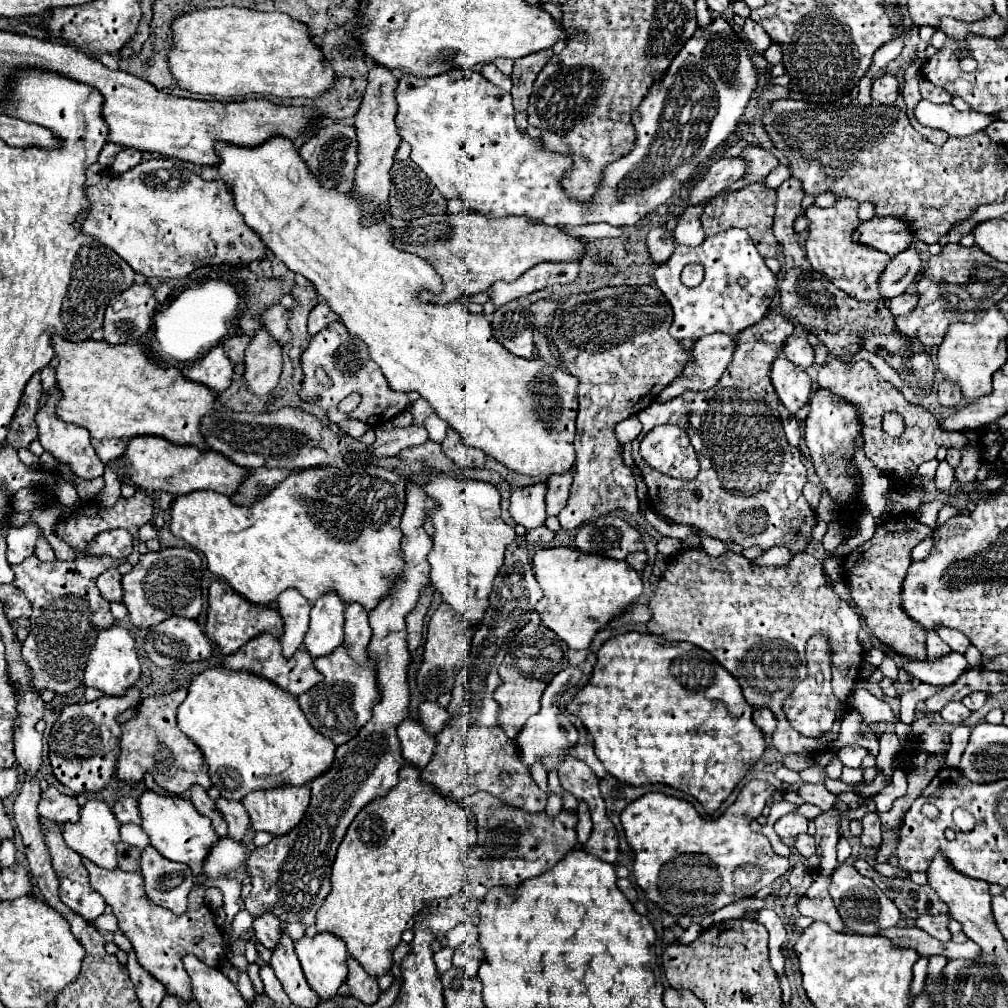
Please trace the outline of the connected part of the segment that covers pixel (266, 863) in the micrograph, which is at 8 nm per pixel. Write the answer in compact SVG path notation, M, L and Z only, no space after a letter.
M407 482L405 486L405 510L401 516L401 548L407 568L403 578L395 584L393 596L387 596L379 602L375 610L369 612L369 622L373 628L373 636L369 642L369 658L375 662L377 688L381 690L381 702L375 704L371 720L359 730L355 740L337 746L335 764L311 784L311 804L303 816L303 820L287 834L273 838L267 846L255 848L245 862L245 868L251 876L251 892L245 898L245 908L249 914L261 916L265 908L275 912L281 922L301 922L311 926L315 922L315 914L321 908L323 900L331 892L331 866L337 854L337 848L357 816L361 808L369 802L383 798L391 786L397 784L399 768L403 766L397 726L407 718L409 706L409 686L407 686L407 666L411 662L411 654L407 650L407 626L405 616L415 608L417 596L423 584L429 584L429 562L427 554L433 544L427 532L423 530L423 522L427 520L427 512L435 508L433 500L427 500L423 488L415 482Z

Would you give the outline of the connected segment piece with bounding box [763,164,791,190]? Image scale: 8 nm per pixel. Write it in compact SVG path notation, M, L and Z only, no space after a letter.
M779 164L779 166L777 166L777 168L775 168L767 178L765 178L763 184L765 184L767 188L777 190L777 188L787 180L787 178L791 178L791 170L789 170L787 166L781 166L781 164Z

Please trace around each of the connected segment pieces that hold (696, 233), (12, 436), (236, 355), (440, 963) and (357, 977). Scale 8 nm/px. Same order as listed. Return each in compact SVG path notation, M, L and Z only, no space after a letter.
M705 204L701 206L689 206L681 216L675 226L675 242L685 244L685 246L699 246L705 240L705 232L701 228L699 216L703 212Z
M33 374L31 380L25 386L25 392L21 396L19 408L13 416L11 430L7 434L7 440L15 450L17 448L29 448L29 444L37 438L37 424L35 424L35 414L41 398L41 374Z
M243 334L243 336L233 336L233 338L223 342L223 348L225 348L225 352L227 352L227 356L229 356L229 360L233 364L241 364L243 362L243 352L245 352L249 340L251 338Z
M441 948L439 952L435 952L435 964L437 964L437 970L439 972L445 972L453 966L453 950L451 948Z
M349 956L349 976L347 976L347 986L349 986L349 996L357 998L359 1002L371 1006L377 1002L381 990L377 986L377 980L371 978L361 966L357 960L353 960Z

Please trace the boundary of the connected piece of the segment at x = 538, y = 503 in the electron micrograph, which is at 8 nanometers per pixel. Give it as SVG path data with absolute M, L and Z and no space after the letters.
M535 484L535 486L525 486L517 488L511 492L509 498L509 514L511 518L525 526L527 530L543 526L545 522L545 484Z

